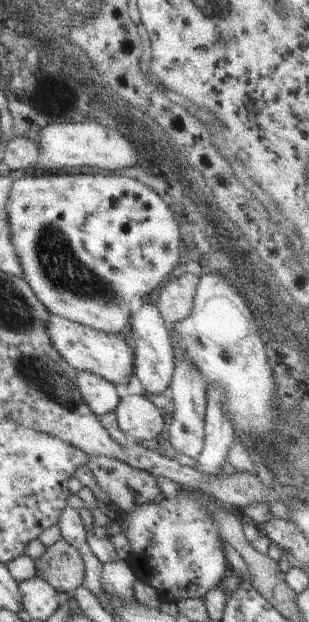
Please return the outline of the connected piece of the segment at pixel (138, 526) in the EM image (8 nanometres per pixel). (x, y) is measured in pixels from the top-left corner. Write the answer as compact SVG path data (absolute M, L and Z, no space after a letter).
M183 487L176 497L163 497L157 504L143 504L119 518L130 542L126 562L142 583L156 589L160 599L177 602L201 598L220 587L231 567L224 556L222 539L213 522L215 507L222 503L209 494Z

